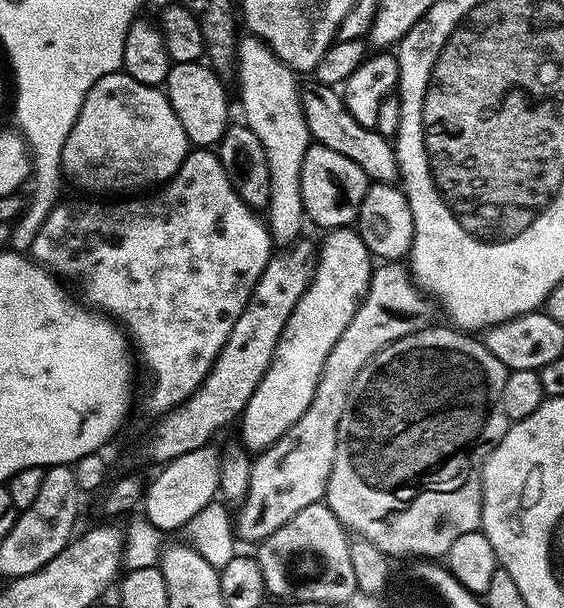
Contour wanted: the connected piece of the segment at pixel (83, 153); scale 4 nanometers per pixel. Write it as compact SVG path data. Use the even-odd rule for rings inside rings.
M123 70L100 77L84 98L83 108L76 118L75 127L67 136L61 161L62 175L77 188L93 192L95 196L111 196L113 192L141 192L143 188L164 185L182 166L191 149L188 136L171 108L164 91L155 86L139 84Z

